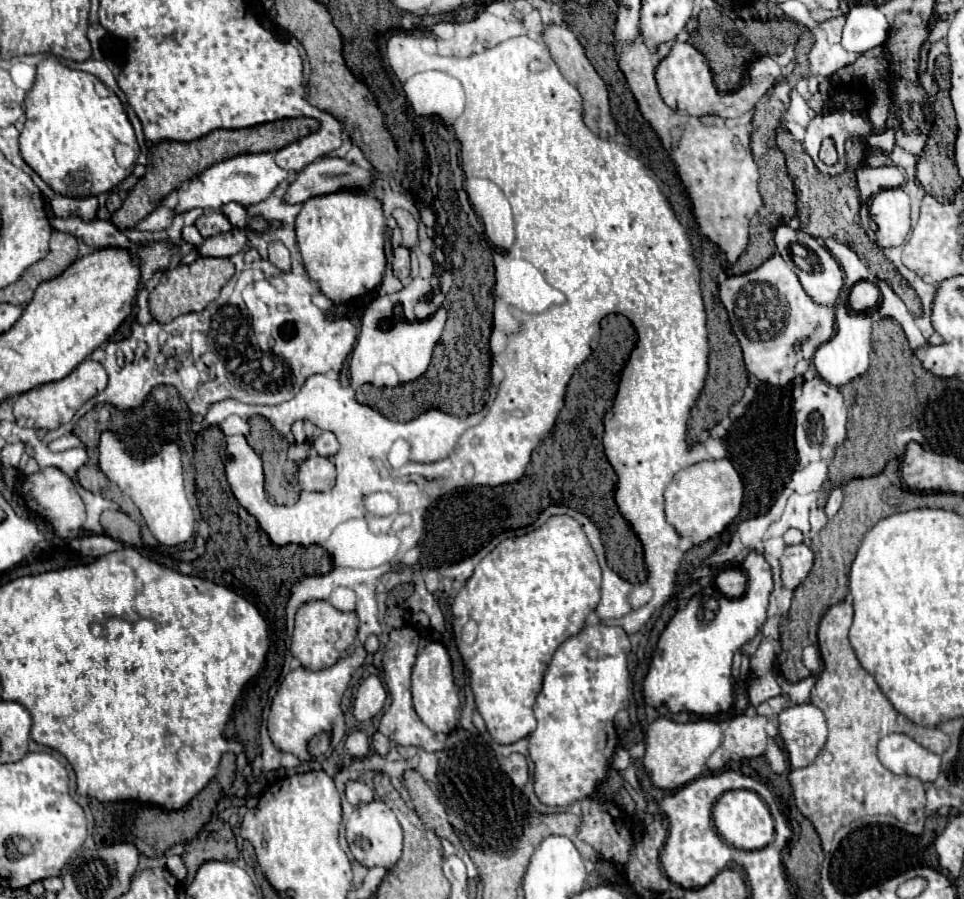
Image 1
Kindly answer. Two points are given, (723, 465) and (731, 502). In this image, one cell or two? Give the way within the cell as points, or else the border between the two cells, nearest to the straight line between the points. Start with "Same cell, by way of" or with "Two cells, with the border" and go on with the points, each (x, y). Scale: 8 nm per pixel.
Same cell, by way of (735, 485)

